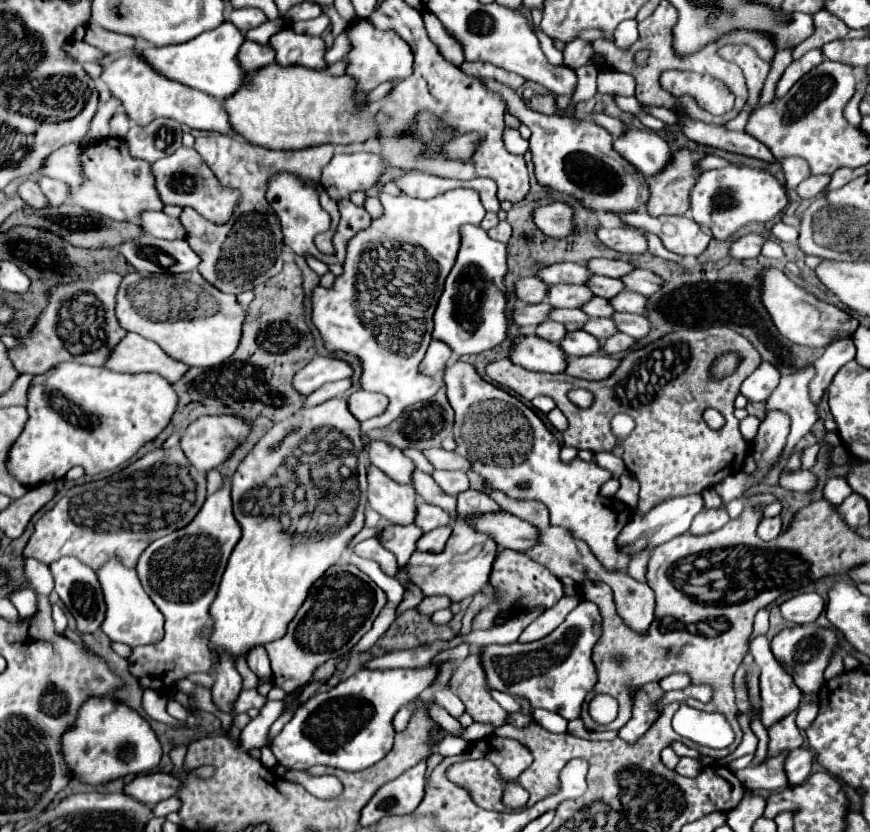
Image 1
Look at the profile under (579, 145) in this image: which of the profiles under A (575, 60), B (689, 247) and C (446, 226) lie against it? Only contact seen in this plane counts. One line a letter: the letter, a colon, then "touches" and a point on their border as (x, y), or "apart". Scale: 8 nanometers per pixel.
A: apart
B: touches (629, 212)
C: apart

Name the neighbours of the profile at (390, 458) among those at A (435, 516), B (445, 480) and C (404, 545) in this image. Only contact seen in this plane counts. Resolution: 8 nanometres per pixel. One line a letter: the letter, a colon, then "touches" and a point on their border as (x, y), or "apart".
A: apart
B: apart
C: apart

